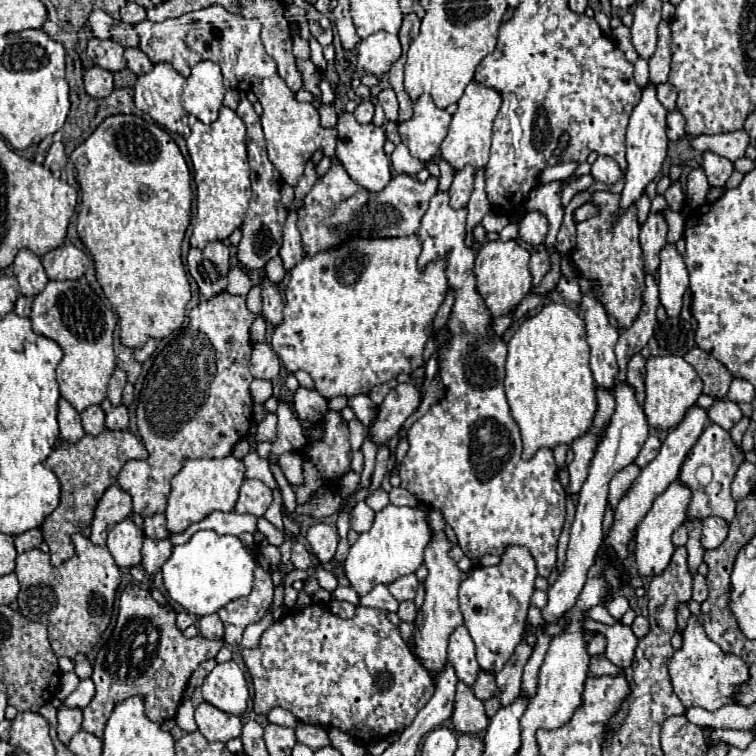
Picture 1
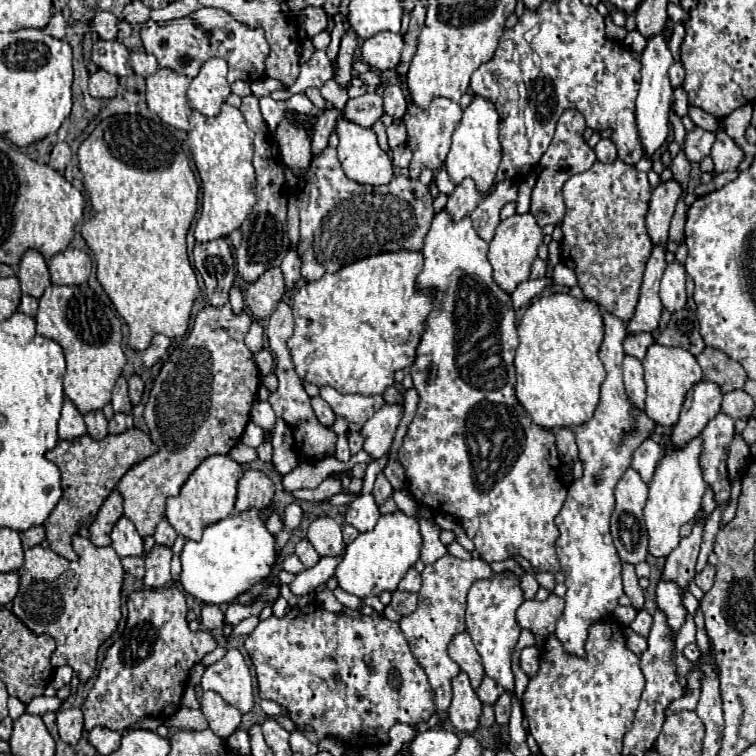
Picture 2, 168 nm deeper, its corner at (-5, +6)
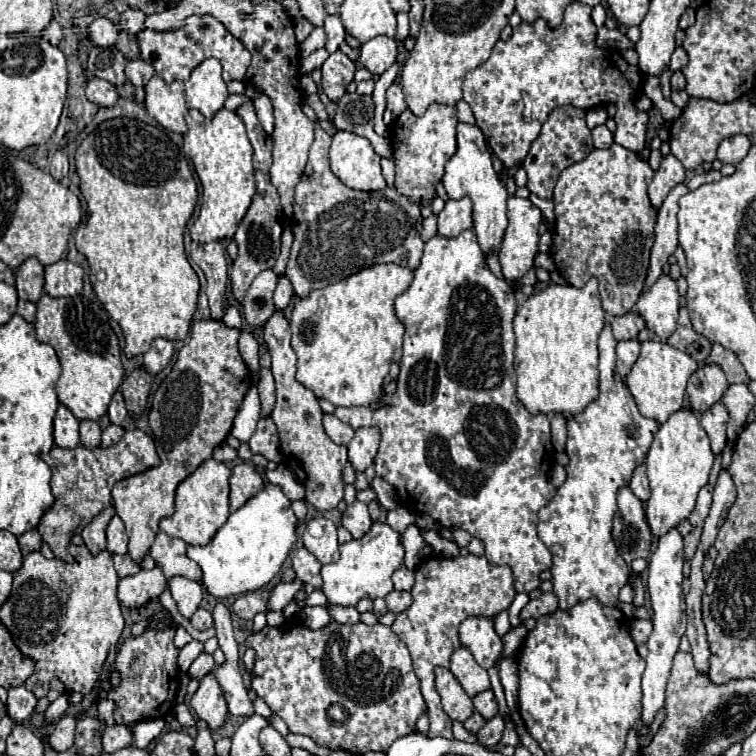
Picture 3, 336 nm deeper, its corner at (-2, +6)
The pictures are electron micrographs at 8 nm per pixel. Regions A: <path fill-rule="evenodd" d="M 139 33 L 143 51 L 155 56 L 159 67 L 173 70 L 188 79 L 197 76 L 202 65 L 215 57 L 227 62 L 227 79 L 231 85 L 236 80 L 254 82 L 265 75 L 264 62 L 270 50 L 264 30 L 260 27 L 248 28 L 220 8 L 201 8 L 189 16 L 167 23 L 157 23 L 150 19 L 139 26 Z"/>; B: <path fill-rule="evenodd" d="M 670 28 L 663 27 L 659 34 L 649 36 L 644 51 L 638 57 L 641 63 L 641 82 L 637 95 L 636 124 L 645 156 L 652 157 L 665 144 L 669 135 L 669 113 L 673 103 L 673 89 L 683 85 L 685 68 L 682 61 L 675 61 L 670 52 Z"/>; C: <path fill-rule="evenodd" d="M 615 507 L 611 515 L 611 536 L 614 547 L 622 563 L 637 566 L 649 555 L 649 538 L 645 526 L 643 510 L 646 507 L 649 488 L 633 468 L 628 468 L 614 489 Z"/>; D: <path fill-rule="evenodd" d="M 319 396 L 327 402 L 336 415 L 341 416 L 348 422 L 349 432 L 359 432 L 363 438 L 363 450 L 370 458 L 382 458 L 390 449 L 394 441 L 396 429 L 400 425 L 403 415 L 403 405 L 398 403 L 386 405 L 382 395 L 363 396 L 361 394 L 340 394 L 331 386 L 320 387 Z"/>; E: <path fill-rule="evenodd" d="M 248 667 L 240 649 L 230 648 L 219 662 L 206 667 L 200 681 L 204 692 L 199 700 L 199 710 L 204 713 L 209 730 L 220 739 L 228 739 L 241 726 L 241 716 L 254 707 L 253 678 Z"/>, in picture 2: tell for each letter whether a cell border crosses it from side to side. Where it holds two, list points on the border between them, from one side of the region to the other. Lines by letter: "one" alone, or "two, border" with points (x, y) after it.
A: one
B: two, border (675, 61), (668, 68), (668, 78), (673, 88)
C: one
D: two, border (384, 404), (361, 426), (359, 431)
E: two, border (204, 691), (207, 689), (215, 691), (242, 714)

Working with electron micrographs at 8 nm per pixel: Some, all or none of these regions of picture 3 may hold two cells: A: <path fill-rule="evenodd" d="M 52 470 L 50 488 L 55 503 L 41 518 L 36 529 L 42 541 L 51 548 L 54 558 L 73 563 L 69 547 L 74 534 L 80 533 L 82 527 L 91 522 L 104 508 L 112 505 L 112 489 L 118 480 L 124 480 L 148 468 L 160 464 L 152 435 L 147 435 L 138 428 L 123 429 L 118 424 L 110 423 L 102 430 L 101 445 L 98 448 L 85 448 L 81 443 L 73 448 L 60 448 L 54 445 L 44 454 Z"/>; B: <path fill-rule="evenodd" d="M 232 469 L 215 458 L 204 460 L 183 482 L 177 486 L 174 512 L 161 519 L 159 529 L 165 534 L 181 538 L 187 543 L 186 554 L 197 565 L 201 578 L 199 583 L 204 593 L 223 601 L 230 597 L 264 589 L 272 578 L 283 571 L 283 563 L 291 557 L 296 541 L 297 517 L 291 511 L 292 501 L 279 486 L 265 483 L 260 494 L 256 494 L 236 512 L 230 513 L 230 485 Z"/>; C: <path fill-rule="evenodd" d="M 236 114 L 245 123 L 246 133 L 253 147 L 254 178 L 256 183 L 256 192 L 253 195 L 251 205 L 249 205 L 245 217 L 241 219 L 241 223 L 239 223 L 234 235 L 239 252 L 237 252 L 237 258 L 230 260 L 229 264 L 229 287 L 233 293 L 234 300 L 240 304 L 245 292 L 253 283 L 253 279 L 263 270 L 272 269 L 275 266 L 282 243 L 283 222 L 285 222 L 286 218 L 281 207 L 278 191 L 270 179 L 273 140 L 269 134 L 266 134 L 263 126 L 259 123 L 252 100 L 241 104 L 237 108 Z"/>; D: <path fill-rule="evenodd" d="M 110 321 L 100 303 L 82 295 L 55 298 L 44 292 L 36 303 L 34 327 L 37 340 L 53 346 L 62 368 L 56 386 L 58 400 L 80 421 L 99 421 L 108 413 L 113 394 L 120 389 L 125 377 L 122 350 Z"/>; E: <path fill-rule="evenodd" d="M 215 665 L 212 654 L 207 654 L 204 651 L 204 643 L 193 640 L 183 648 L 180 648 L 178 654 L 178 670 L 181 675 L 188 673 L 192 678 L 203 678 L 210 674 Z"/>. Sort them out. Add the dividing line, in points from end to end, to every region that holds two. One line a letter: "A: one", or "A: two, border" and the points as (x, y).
A: two, border (126, 429), (115, 443), (107, 446), (100, 445)
B: two, border (230, 513), (205, 545), (187, 545)
C: one
D: one
E: two, border (204, 651), (190, 664), (187, 669), (188, 672)

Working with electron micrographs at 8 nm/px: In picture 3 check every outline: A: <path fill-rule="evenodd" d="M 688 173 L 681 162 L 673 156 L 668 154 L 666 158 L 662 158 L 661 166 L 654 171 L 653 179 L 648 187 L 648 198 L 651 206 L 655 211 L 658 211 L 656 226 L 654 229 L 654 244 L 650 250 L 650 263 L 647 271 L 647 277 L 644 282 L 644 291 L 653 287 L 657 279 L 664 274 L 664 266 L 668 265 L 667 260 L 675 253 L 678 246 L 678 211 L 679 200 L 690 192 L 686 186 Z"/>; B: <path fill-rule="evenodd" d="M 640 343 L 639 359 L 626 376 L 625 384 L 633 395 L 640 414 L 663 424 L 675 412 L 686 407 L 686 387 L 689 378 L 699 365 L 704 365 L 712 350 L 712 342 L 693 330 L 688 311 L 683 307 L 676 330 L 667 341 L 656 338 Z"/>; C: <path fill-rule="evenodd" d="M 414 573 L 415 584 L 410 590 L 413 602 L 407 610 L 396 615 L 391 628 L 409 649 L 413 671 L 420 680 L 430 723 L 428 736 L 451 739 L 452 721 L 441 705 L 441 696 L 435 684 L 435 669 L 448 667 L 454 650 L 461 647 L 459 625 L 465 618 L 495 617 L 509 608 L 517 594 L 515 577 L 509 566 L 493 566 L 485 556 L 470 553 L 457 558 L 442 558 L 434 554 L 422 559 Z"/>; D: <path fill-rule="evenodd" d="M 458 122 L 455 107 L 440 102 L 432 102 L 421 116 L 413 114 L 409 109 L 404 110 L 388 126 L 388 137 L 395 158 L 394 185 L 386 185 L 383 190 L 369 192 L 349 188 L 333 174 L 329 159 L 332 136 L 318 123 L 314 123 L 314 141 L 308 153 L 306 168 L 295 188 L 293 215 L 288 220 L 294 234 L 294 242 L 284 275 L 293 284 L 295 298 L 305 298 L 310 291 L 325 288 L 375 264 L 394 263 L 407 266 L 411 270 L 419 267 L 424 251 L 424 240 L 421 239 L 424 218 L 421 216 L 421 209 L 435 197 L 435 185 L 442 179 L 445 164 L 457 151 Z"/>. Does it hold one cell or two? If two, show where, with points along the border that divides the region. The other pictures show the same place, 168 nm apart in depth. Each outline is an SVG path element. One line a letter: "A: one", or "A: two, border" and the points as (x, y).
A: two, border (685, 182), (678, 183), (668, 192), (658, 210)
B: two, border (666, 343), (684, 351), (698, 365)
C: one
D: two, border (394, 185), (401, 193), (412, 201), (418, 201), (422, 206)

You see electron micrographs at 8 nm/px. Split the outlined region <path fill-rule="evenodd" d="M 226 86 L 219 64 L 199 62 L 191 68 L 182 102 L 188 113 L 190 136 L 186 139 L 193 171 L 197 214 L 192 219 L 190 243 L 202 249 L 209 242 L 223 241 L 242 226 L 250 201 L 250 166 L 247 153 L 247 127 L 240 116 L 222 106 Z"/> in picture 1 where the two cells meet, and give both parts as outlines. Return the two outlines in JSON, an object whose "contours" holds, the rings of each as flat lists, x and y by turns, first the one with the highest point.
{"contours":[[[199,62,191,68,186,86,183,87,182,102,188,115,195,116,203,124,217,120,223,104,226,86,219,64]],[[221,106,215,122,203,124,188,115,190,136,186,139,193,171,193,186,197,200,197,214,192,219,190,243,202,249,209,242,223,241,242,226,250,201,250,166,247,153,247,127,240,116]]]}

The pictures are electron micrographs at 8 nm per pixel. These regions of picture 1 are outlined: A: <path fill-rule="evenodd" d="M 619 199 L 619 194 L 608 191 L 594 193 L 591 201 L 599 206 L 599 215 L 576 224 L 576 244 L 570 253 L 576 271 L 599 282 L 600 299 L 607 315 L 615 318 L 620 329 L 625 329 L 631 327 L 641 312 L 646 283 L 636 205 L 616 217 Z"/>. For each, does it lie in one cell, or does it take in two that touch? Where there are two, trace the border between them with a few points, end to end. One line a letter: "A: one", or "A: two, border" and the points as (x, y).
A: one

